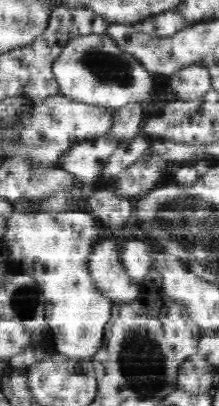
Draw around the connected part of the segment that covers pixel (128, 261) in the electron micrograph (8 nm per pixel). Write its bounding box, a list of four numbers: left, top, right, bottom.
[121,235,155,282]

